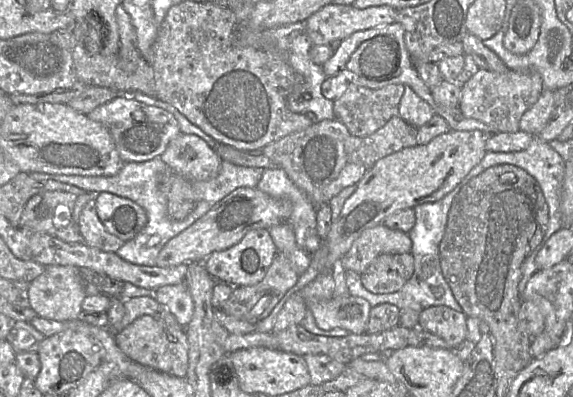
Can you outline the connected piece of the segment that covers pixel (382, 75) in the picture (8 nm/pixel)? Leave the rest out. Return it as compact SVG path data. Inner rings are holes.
M399 22L354 32L342 40L333 55L324 62L323 71L327 77L344 75L349 83L371 89L380 89L392 84L409 85L419 97L432 107L434 114L447 121L450 129L455 131L480 130L485 135L501 133L479 120L465 117L459 106L445 107L435 102L431 89L420 78L406 48L404 34L405 30Z

